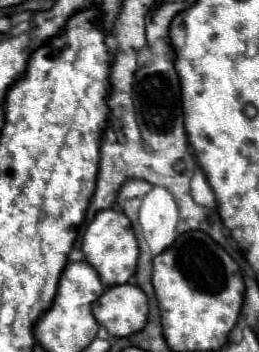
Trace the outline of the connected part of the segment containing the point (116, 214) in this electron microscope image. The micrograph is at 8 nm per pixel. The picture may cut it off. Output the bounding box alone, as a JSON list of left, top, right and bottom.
[81,209,139,287]

